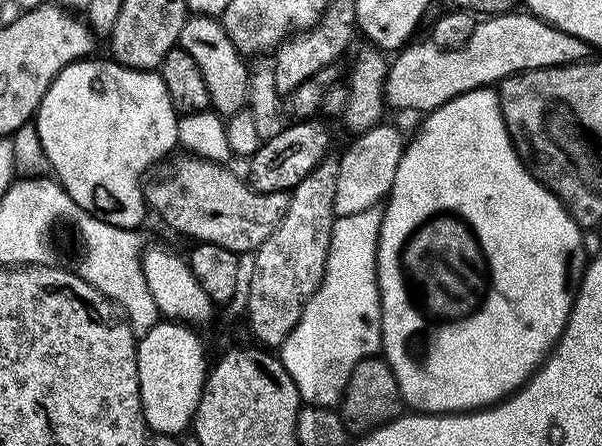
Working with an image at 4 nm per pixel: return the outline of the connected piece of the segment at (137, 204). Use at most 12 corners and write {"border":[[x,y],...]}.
{"border":[[91,57],[36,126],[53,178],[141,228],[142,180],[179,146],[161,74]]}

